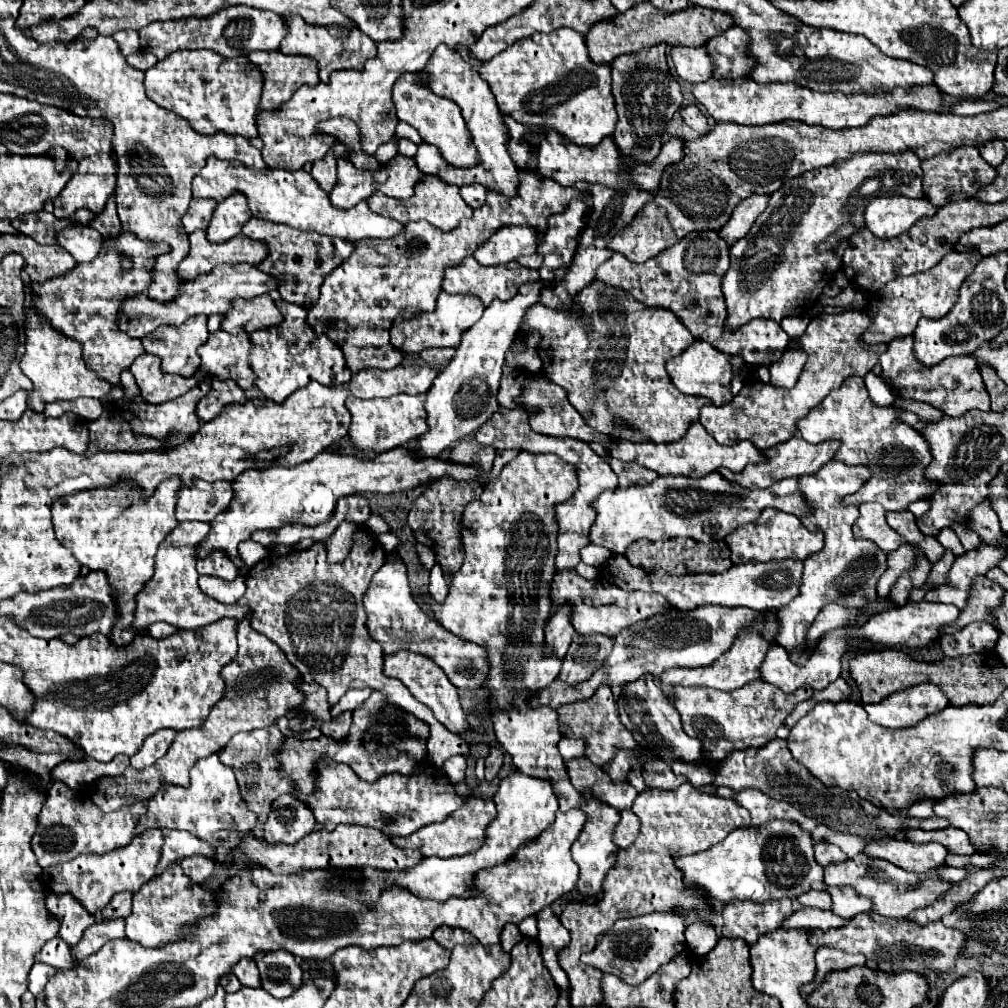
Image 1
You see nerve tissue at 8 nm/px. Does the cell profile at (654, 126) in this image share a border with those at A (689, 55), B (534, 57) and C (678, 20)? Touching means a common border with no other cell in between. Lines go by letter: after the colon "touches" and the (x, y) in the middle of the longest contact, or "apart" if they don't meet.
A: touches (668, 58)
B: touches (613, 98)
C: touches (641, 50)

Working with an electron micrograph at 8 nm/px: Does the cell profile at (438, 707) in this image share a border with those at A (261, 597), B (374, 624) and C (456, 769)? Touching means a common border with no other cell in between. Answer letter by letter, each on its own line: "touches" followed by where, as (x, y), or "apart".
A: touches (417, 699)
B: touches (430, 659)
C: apart

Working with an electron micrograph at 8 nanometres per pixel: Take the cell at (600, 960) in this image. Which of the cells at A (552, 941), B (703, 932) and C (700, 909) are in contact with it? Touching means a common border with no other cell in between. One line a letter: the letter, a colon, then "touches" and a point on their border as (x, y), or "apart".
A: apart
B: touches (684, 935)
C: touches (613, 925)

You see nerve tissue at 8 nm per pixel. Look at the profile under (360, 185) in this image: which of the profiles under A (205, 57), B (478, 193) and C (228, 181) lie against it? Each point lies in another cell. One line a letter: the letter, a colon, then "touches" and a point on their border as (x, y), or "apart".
A: apart
B: apart
C: touches (340, 206)

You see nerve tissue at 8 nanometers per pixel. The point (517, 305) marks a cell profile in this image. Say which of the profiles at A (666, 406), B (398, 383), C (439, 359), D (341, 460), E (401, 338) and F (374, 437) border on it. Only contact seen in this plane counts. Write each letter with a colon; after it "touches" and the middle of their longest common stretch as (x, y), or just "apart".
A: touches (526, 311)
B: touches (433, 381)
C: touches (450, 360)
D: touches (424, 455)
E: touches (469, 327)
F: touches (426, 416)

